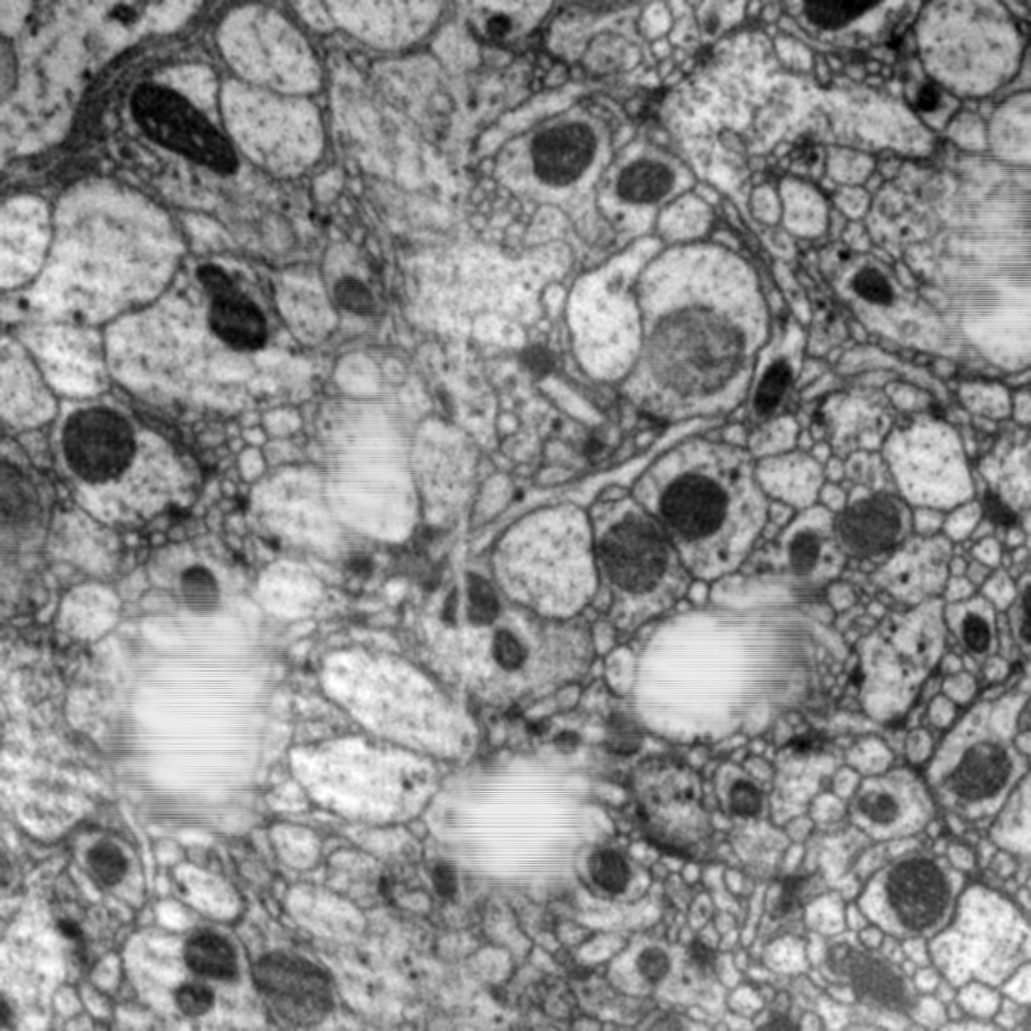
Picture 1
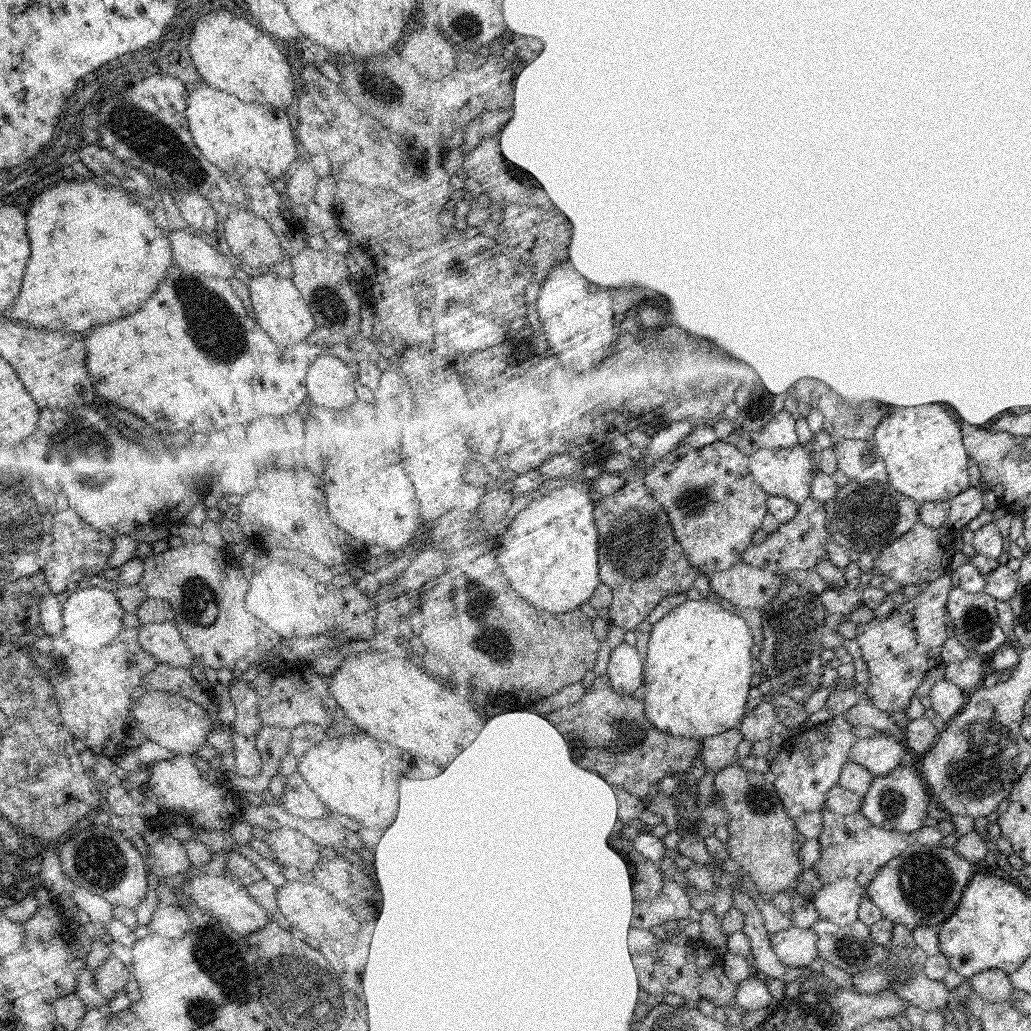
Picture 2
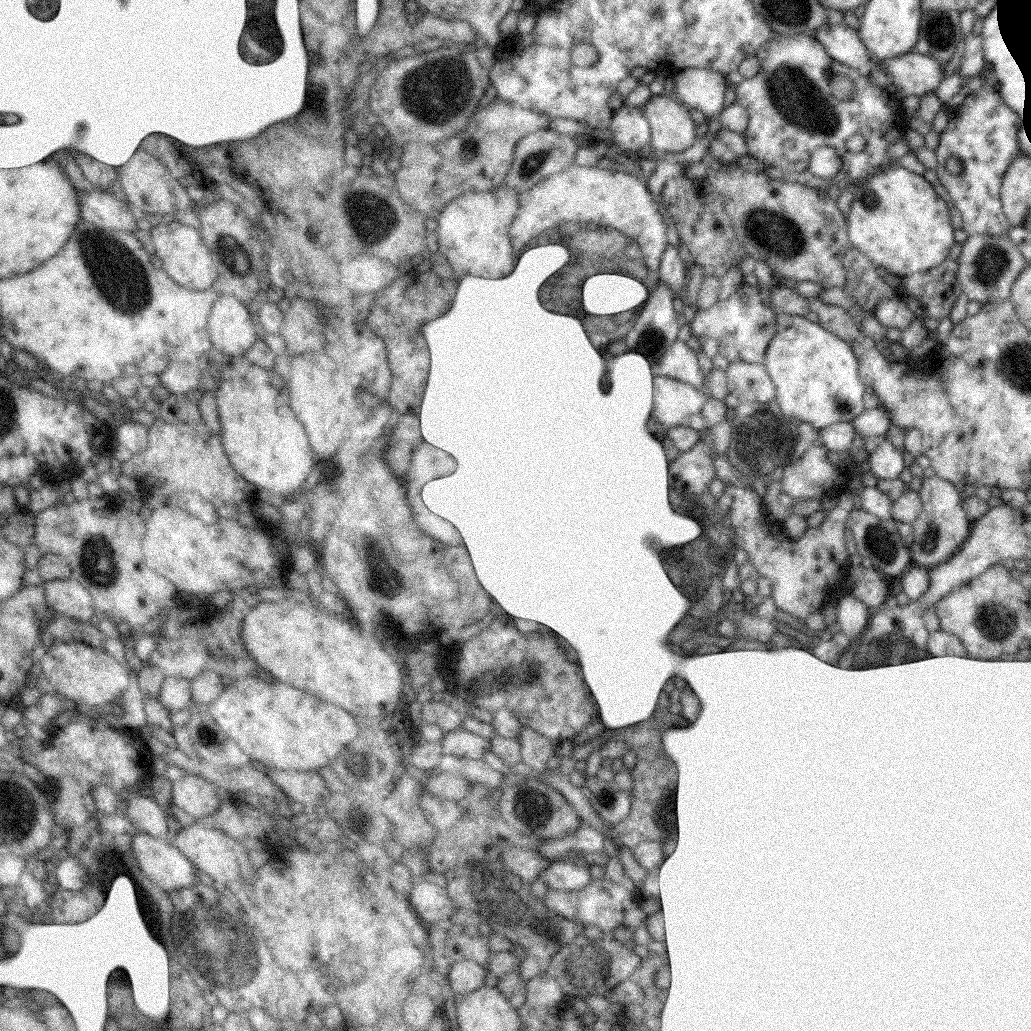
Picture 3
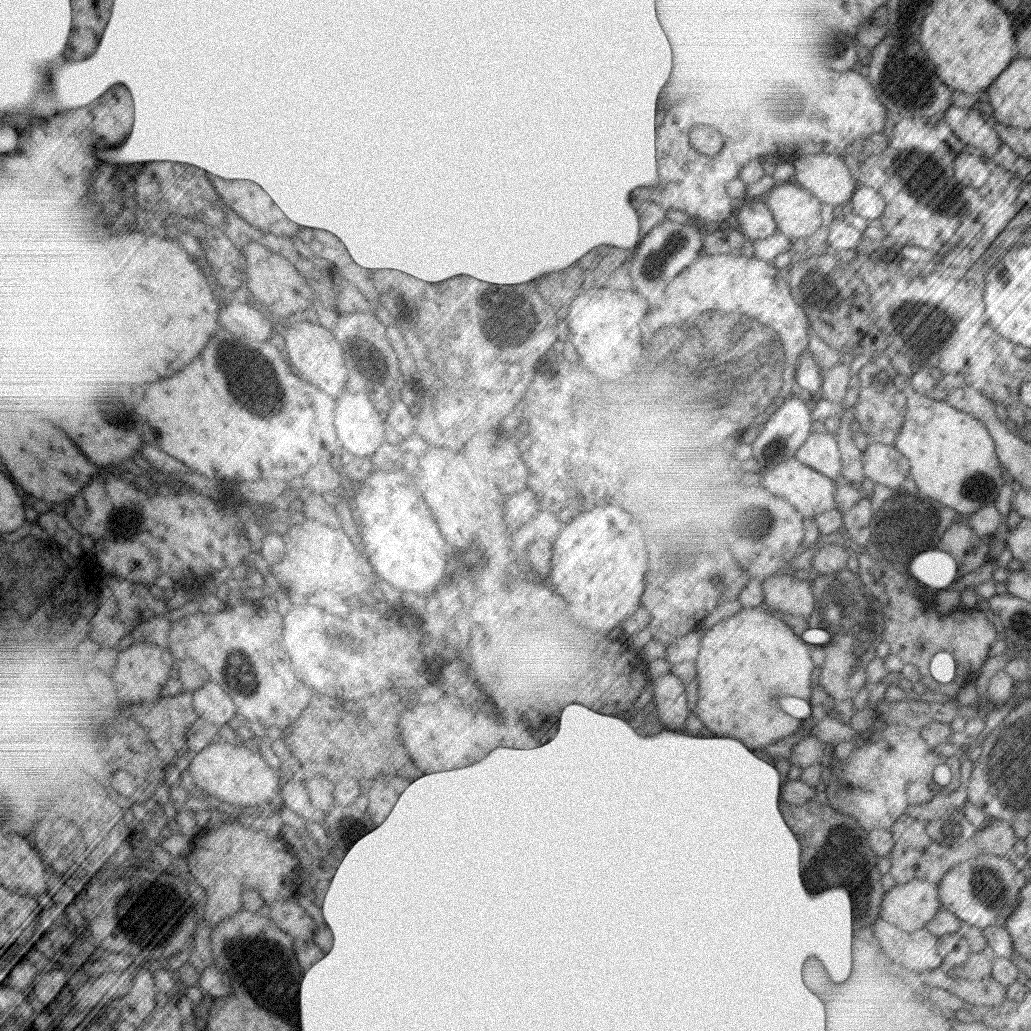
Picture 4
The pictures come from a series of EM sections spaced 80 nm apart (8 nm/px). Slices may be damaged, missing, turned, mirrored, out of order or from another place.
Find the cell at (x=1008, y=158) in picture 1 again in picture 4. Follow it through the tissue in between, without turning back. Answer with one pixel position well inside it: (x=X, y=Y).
(x=1022, y=98)

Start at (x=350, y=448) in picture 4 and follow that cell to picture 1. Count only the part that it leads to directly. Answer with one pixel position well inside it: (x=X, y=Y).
(x=354, y=375)

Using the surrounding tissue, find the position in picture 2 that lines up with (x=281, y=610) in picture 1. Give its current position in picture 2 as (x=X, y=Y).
(x=281, y=615)

